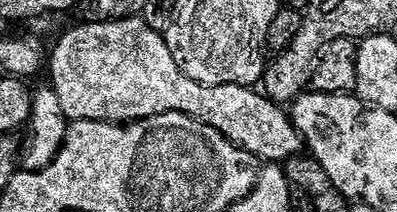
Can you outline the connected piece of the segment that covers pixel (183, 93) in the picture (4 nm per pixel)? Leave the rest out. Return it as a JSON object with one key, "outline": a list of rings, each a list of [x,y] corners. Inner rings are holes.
{"outline":[[[143,17],[123,18],[113,22],[84,22],[68,30],[50,50],[51,88],[58,94],[65,116],[72,122],[94,120],[127,124],[150,116],[178,112],[214,128],[238,148],[250,152],[264,164],[283,164],[305,149],[304,137],[294,128],[289,111],[281,108],[259,89],[251,86],[207,86],[190,80],[178,68],[165,35],[154,32]]]}

